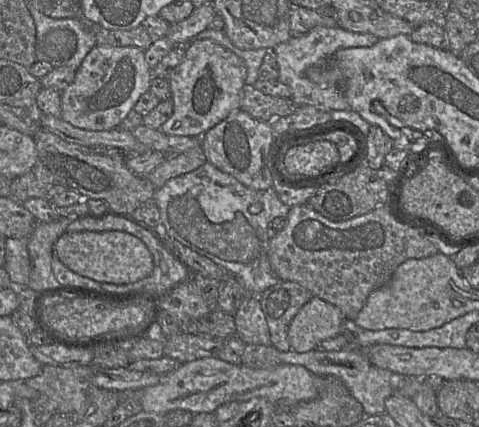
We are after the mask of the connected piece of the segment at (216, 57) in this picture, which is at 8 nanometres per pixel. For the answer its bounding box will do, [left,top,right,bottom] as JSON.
[160,39,247,137]

